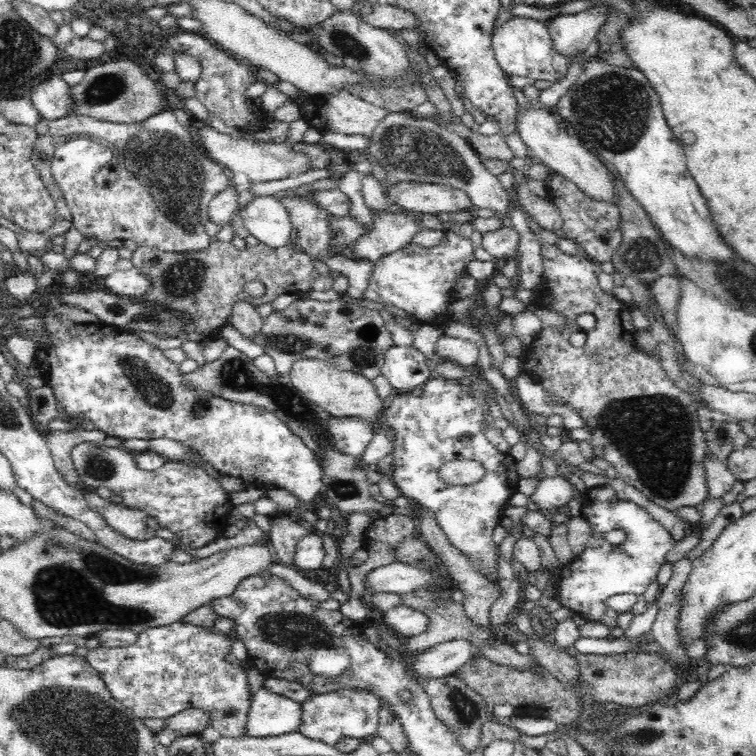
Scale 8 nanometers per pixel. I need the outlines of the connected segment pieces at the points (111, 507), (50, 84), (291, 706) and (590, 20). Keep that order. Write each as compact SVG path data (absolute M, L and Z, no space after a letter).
M86 493L88 507L104 518L107 525L118 534L126 538L145 541L154 538L158 530L162 529L156 518L149 516L144 510L136 507L126 507L100 497L97 493Z
M52 74L41 85L30 90L30 100L42 118L48 121L58 120L76 114L73 95L70 94L70 85L61 77L61 74Z
M262 685L252 695L246 735L271 737L298 732L302 705L295 700L268 691Z
M606 4L591 7L576 14L556 15L547 21L554 49L564 56L575 56L584 53L587 47L596 40L608 16Z

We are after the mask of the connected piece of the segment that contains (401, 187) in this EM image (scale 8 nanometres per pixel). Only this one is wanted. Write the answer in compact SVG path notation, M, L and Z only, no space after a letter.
M405 181L387 188L387 202L398 204L402 210L426 212L446 217L451 212L474 208L464 190L444 184Z

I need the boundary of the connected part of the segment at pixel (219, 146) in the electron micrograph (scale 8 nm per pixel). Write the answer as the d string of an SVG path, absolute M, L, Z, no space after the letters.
M204 125L199 131L201 147L211 159L225 166L230 173L240 173L248 177L251 183L272 182L273 180L284 180L306 174L313 168L310 157L305 151L297 151L290 146L290 142L262 143L238 138L228 134L220 133L213 127Z

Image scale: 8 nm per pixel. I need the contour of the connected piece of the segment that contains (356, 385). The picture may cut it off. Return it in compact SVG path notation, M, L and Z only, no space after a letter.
M302 358L292 365L289 378L296 390L300 390L308 400L320 406L332 417L356 417L362 421L373 423L379 420L385 406L373 383L365 376L353 371L340 371L325 360Z

